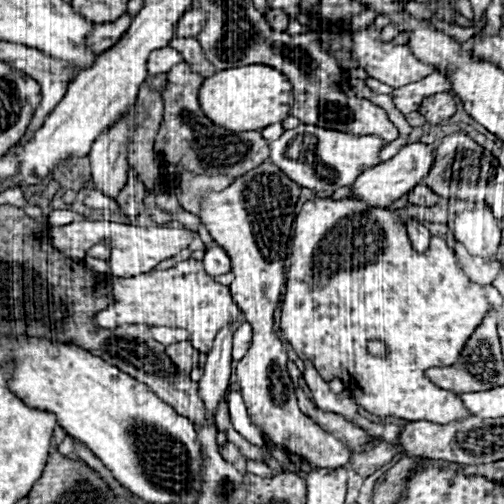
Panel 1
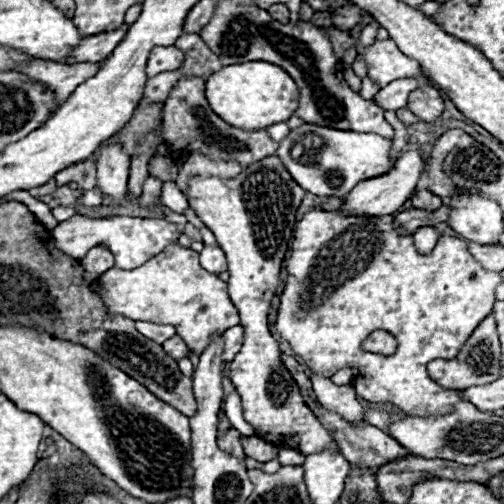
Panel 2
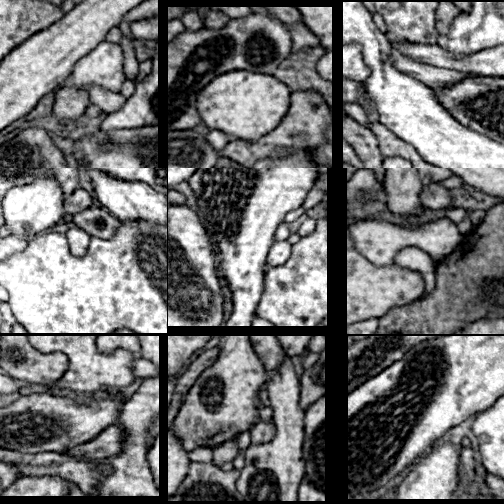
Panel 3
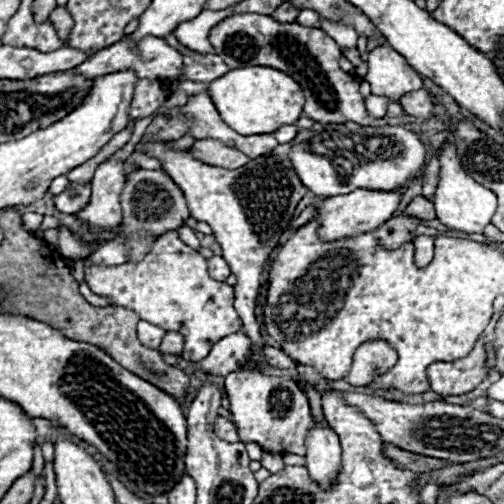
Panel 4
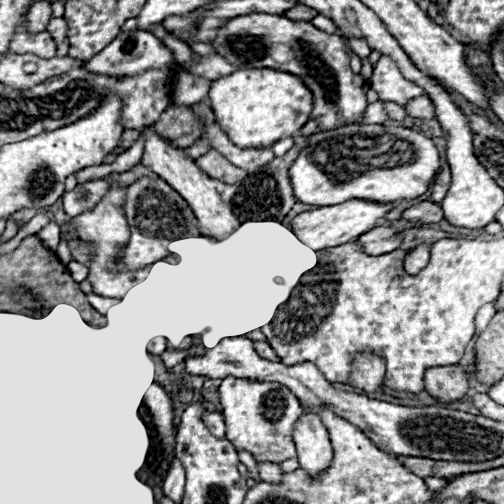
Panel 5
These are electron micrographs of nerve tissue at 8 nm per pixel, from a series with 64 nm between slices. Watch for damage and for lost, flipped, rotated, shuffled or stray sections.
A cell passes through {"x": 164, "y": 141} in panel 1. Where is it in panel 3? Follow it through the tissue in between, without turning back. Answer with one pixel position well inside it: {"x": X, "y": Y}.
{"x": 303, "y": 128}

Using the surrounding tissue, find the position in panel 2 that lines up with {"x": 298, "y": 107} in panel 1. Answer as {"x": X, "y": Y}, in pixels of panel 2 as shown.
{"x": 299, "y": 105}

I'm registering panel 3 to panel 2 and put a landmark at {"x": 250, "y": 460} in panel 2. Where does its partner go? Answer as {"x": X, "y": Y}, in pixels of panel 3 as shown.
{"x": 242, "y": 456}

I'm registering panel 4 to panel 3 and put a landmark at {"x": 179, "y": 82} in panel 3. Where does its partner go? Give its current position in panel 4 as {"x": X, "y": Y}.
{"x": 319, "y": 75}

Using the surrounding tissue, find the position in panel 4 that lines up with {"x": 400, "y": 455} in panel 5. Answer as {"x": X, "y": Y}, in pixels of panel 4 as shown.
{"x": 399, "y": 450}

